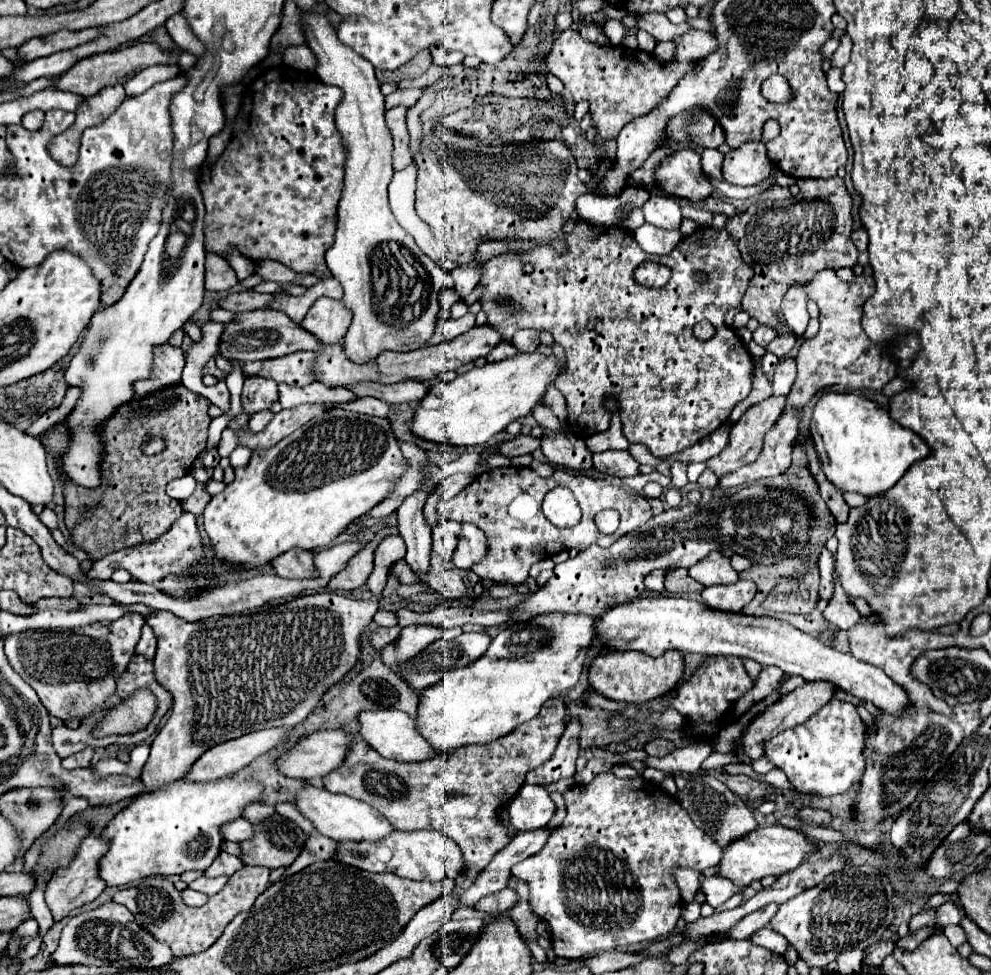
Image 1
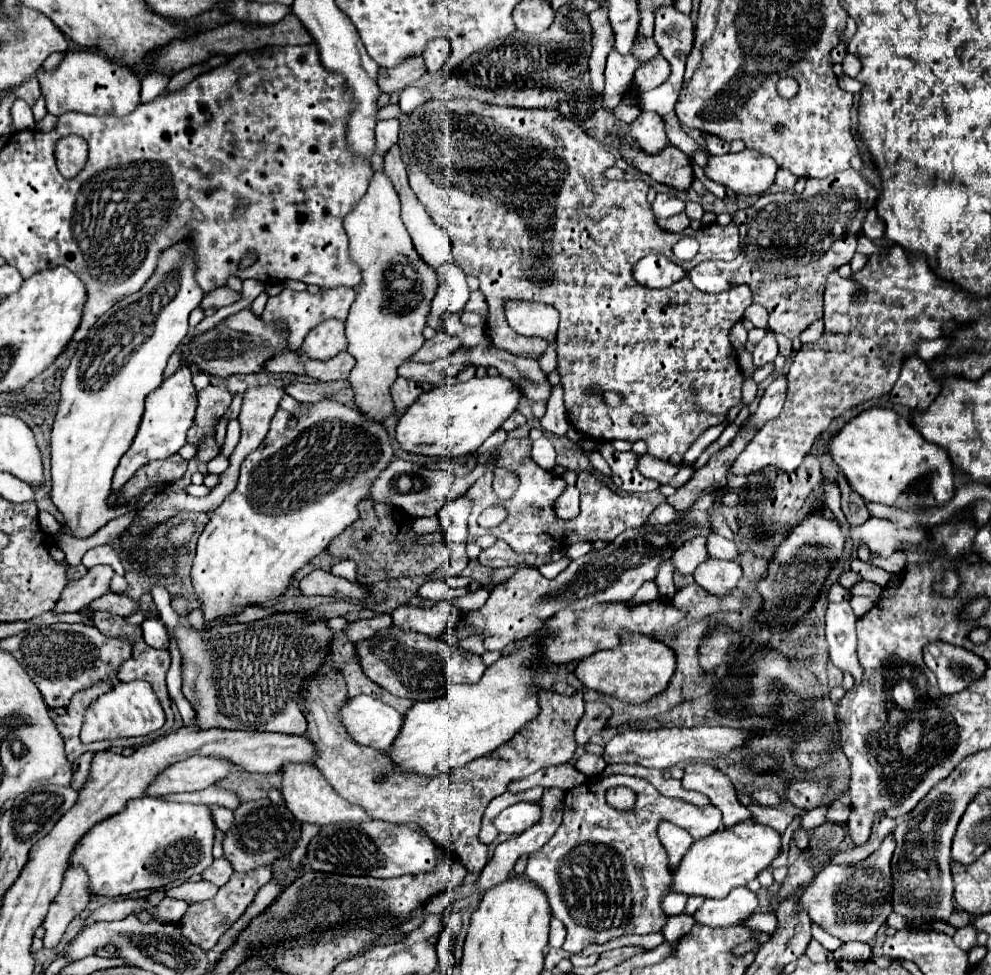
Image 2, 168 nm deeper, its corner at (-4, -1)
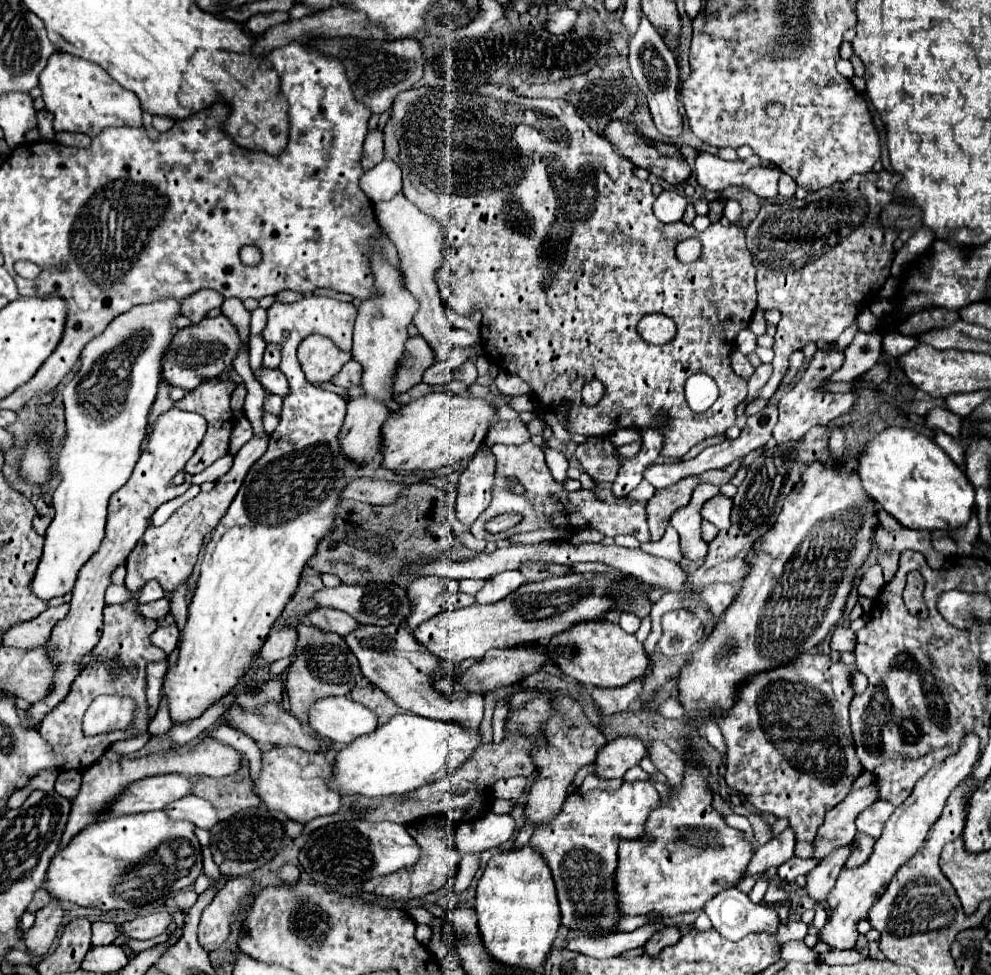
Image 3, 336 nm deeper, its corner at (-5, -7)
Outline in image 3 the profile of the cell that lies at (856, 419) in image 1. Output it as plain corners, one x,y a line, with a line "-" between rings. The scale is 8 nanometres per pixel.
888,427
868,441
858,457
862,487
884,511
908,529
950,531
964,527
974,513
974,485
966,473
926,435
914,429

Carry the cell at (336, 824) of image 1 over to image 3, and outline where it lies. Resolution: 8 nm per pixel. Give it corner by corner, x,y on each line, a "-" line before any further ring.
272,747
262,751
262,769
254,781
254,793
268,805
292,821
306,823
310,819
332,815
340,809
340,795
328,787
330,763
324,753
308,753
300,747

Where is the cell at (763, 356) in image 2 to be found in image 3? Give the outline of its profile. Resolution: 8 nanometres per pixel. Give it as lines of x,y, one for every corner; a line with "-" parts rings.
762,363
762,365
754,371
754,375
748,379
748,397
746,397
748,403
752,403
752,401
758,399
758,393
760,393
760,389
768,383
770,375
772,375
772,365
770,365
770,363

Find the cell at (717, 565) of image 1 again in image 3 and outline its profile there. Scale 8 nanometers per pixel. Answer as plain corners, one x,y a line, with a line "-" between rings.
714,583
714,587
706,587
706,591
702,591
702,603
708,607
710,615
714,619
718,619
734,601
734,595
738,595
738,585
730,585
730,583

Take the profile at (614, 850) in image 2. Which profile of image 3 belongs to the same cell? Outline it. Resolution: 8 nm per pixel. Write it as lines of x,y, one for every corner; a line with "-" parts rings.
624,781
616,791
592,789
586,793
574,791
566,797
562,811
546,825
538,825
530,839
536,851
544,851
552,871
562,925
594,933
612,929
618,915
614,899
614,867
618,865
618,843
622,839
638,839
650,811
658,805
658,791
650,781

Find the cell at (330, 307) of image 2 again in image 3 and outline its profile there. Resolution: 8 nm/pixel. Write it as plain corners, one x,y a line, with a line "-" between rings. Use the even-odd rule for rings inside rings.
312,295
296,303
276,301
268,309
268,323
262,331
262,337
266,343
282,343
280,371
288,379
290,393
284,397
280,423
270,435
268,451
258,459
258,463
254,463
254,467
250,467
246,481
242,483
228,513
222,517
206,547
200,579
188,605
188,621
180,637
180,655
176,665
166,671
162,683
162,695
166,697
172,723
188,725
190,721
198,719
206,709
228,695
238,685
246,669
252,667
252,661
264,645
272,625
282,615
290,597
296,593
300,573
310,555
314,555
318,539
330,531
330,523
334,521
334,505
338,505
342,487
358,477
358,465
348,461
340,453
338,445
338,433
344,423
344,399
336,393
316,393
316,387
304,381
304,373
296,359
296,349
302,339
314,333
332,339
338,349
350,353
354,321
356,307
330,297
-
284,333
288,333
286,341
282,341

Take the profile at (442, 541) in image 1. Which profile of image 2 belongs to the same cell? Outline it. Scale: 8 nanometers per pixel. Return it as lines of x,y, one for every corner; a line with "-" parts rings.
463,497
457,501
449,501
441,509
439,519
447,541
457,545
467,543
467,515
469,515
469,501
465,501

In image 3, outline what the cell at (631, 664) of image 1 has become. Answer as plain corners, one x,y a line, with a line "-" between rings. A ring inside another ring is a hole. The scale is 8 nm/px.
580,621
572,625
570,629
554,635
548,643
550,657
556,661
556,665
564,671
564,675
576,679
582,685
594,685
594,687
624,687
630,679
642,675
650,667
650,657
646,655
642,643
626,631
622,631
616,623
610,621
-
558,647
572,647
574,655
570,659
556,653

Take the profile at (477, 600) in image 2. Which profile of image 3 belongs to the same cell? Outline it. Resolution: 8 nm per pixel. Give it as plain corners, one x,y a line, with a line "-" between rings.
504,571
504,573
492,577
490,581
486,581
486,585
476,593
476,603
480,603
480,605
496,603
496,601
504,599
506,595
510,595
512,591
516,591
518,587
522,587
524,583
528,583
528,581
520,571

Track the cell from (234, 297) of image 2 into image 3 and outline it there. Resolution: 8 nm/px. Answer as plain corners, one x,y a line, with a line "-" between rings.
202,289
180,301
180,315
188,317
192,323
200,323
202,317
206,317
206,313
210,309
220,307
222,301
224,299
222,299
222,295
218,295
218,291

